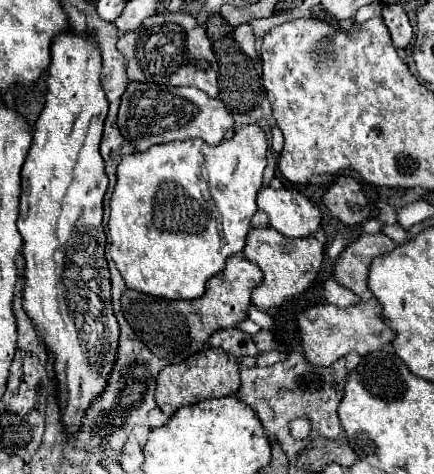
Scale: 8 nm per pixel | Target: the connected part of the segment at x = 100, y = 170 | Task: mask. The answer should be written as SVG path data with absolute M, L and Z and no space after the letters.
M74 31L68 33L60 33L54 43L52 43L52 63L48 69L48 93L46 93L46 105L34 125L34 133L32 133L32 147L28 151L24 169L22 169L22 195L20 195L20 217L18 217L18 231L24 239L24 289L22 289L22 309L26 311L28 319L32 321L36 333L38 333L38 341L54 355L54 373L56 373L56 385L58 385L58 405L60 405L60 415L62 415L62 425L64 425L64 433L66 435L76 435L82 429L82 419L84 413L88 411L88 407L92 405L92 401L96 401L110 379L112 367L118 359L118 337L120 337L120 327L114 315L114 307L112 307L112 289L110 289L110 271L108 271L108 261L104 257L106 251L106 233L102 223L102 201L108 189L108 177L104 171L104 159L100 155L100 139L102 139L102 125L108 113L108 101L104 97L104 89L100 85L100 53L96 47L96 41L90 35L76 35Z

